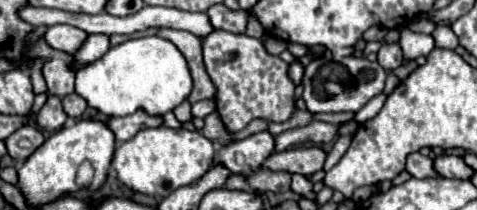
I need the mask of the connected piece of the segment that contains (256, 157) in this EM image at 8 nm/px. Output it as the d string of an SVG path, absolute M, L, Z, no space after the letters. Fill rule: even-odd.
M258 132L244 140L232 142L230 146L222 146L218 150L218 160L232 174L252 172L262 166L262 162L274 152L274 136L270 132Z

